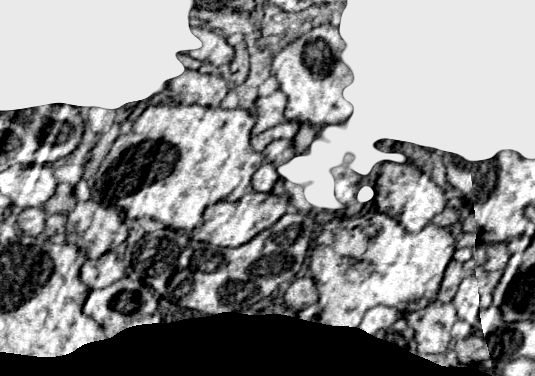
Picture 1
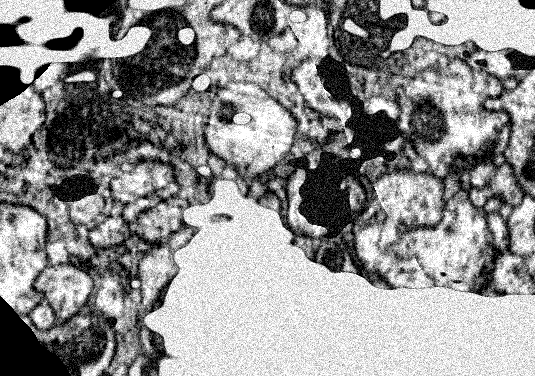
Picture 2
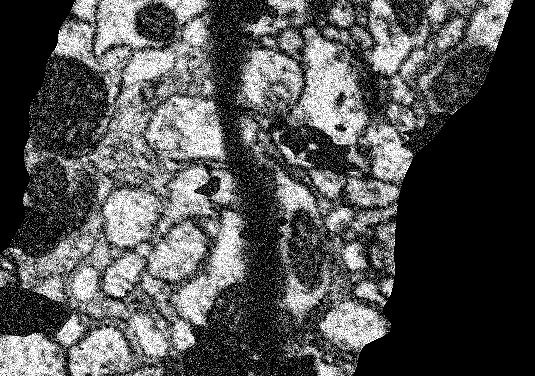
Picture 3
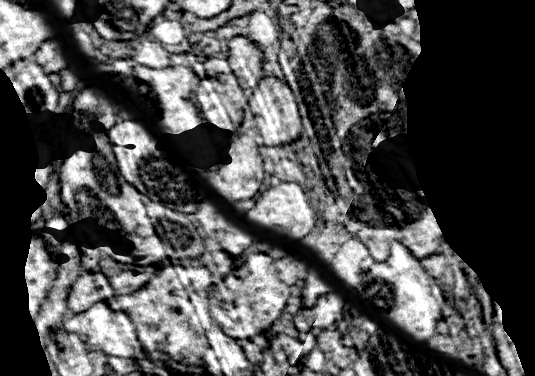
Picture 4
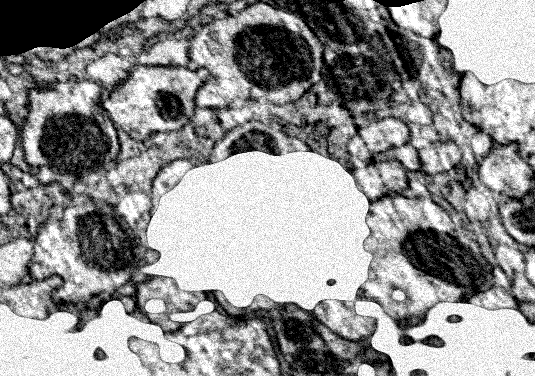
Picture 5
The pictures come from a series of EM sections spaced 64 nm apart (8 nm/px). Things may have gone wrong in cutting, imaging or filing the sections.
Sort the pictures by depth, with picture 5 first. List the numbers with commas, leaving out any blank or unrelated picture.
5, 1, 2, 3, 4

